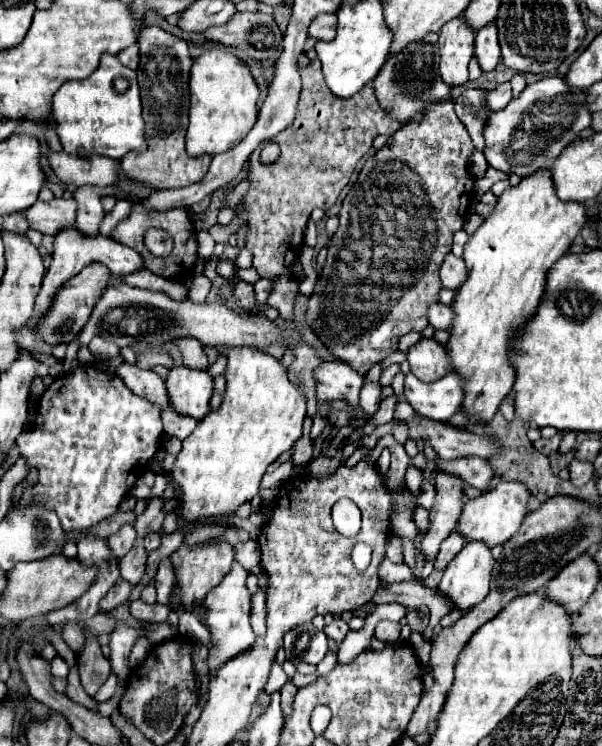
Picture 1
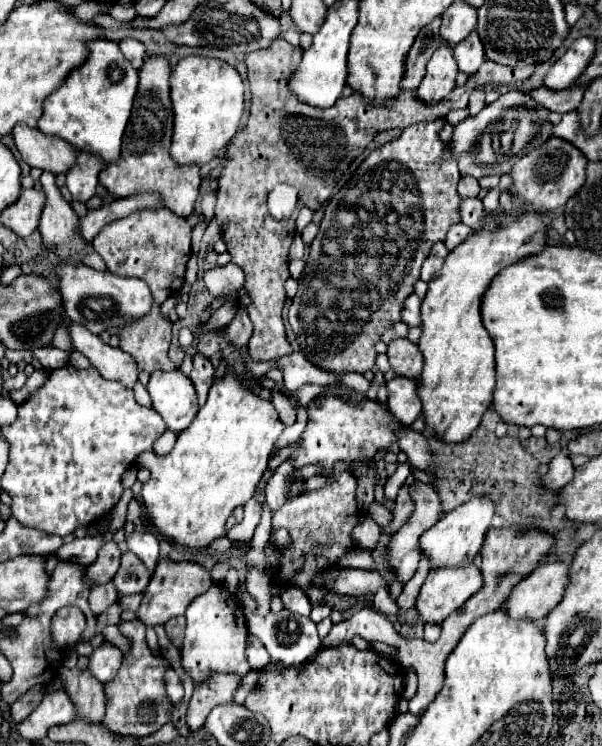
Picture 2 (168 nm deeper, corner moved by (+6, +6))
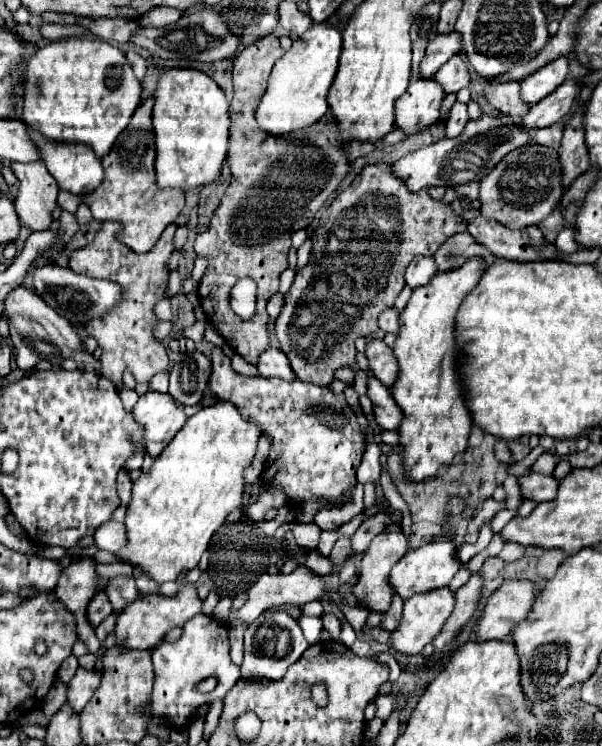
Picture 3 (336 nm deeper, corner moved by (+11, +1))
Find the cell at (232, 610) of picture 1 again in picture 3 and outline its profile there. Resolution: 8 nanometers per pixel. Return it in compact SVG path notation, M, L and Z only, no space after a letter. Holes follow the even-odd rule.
M197 613L189 623L183 627L183 637L175 643L163 641L153 649L153 669L155 669L155 683L153 693L149 697L149 713L153 717L167 719L175 729L183 729L191 723L195 711L215 699L223 699L227 691L239 681L239 667L229 659L229 639L227 639L227 625L217 623L211 617ZM209 675L217 675L219 683L211 693L197 693L197 683L207 679Z

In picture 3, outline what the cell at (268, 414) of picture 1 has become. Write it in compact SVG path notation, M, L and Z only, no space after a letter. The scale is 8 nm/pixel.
M215 403L191 415L177 437L173 437L169 443L169 449L155 459L149 471L143 471L133 481L133 497L125 515L127 545L117 551L115 557L123 563L139 567L141 573L157 583L177 581L183 571L195 569L203 551L209 547L209 541L185 541L185 537L213 537L213 533L223 525L225 517L233 509L241 507L241 497L245 491L243 471L247 465L251 465L259 437L261 431L257 425L245 421L237 413L237 407L229 403Z

